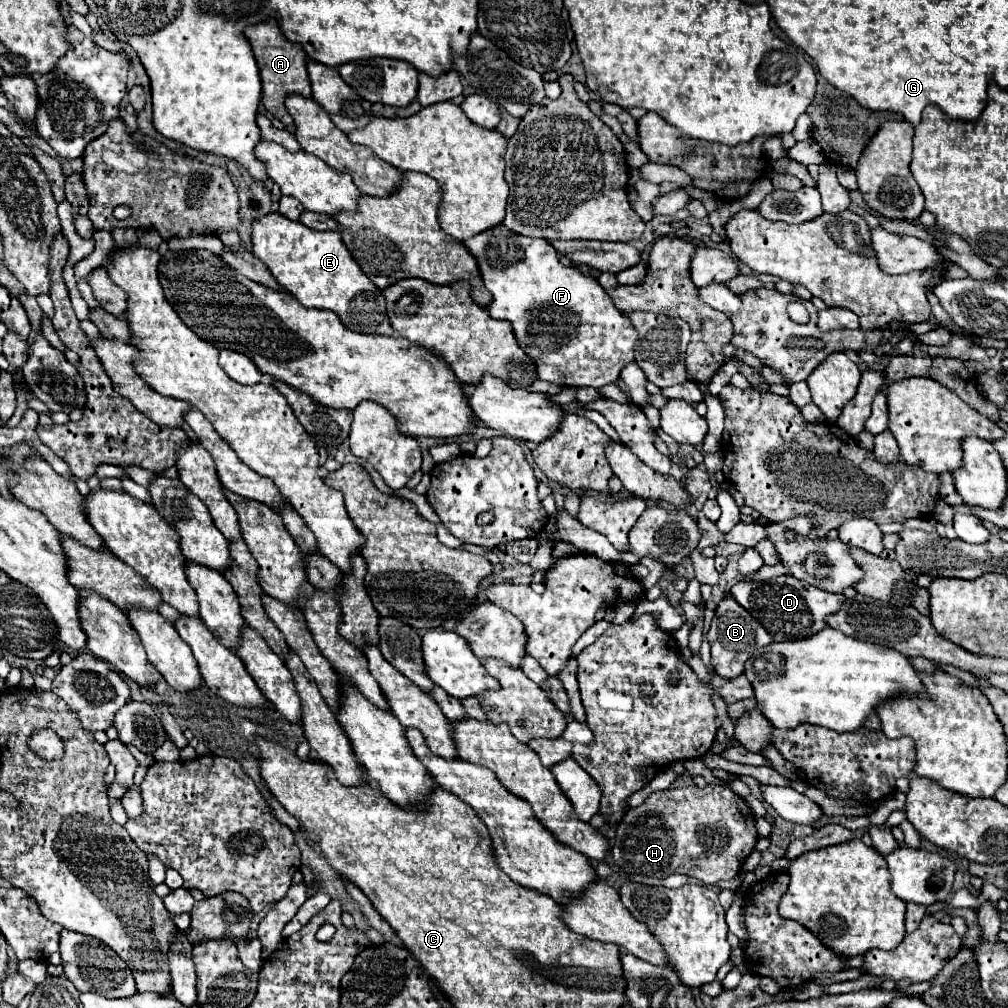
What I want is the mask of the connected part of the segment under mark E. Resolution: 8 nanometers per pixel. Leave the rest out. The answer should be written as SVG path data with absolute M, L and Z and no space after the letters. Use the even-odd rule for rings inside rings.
M268 213L252 223L252 253L304 307L330 309L356 333L394 335L380 289L358 267L342 243L340 231L314 231L280 213Z

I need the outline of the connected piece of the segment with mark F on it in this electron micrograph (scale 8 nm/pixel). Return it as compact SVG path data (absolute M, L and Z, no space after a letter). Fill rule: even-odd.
M504 225L492 227L472 239L468 239L468 249L476 255L482 269L484 285L492 293L494 301L488 305L488 313L494 319L506 319L512 323L520 347L536 361L538 379L556 383L560 387L604 387L620 379L620 371L634 361L634 347L638 333L628 321L628 315L616 309L604 287L596 279L582 275L574 267L564 267L558 259L558 251L540 239L520 237ZM578 317L578 323L570 323Z

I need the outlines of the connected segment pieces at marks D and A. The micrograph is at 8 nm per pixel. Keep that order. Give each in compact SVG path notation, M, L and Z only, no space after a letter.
M780 575L764 583L740 581L732 587L732 597L744 609L748 609L748 613L752 613L752 617L756 617L756 621L760 621L764 629L768 629L768 633L772 633L774 641L798 641L822 631L824 627L828 627L826 617L840 611L846 601L844 595L816 589L814 585L808 585L792 575Z
M264 21L260 25L252 25L246 29L246 37L250 39L260 77L262 77L262 105L278 119L284 123L284 127L292 129L294 121L290 113L286 111L286 97L292 93L298 93L302 97L312 97L310 91L310 77L306 71L306 53L298 43L292 43L284 37L280 25L276 21Z

